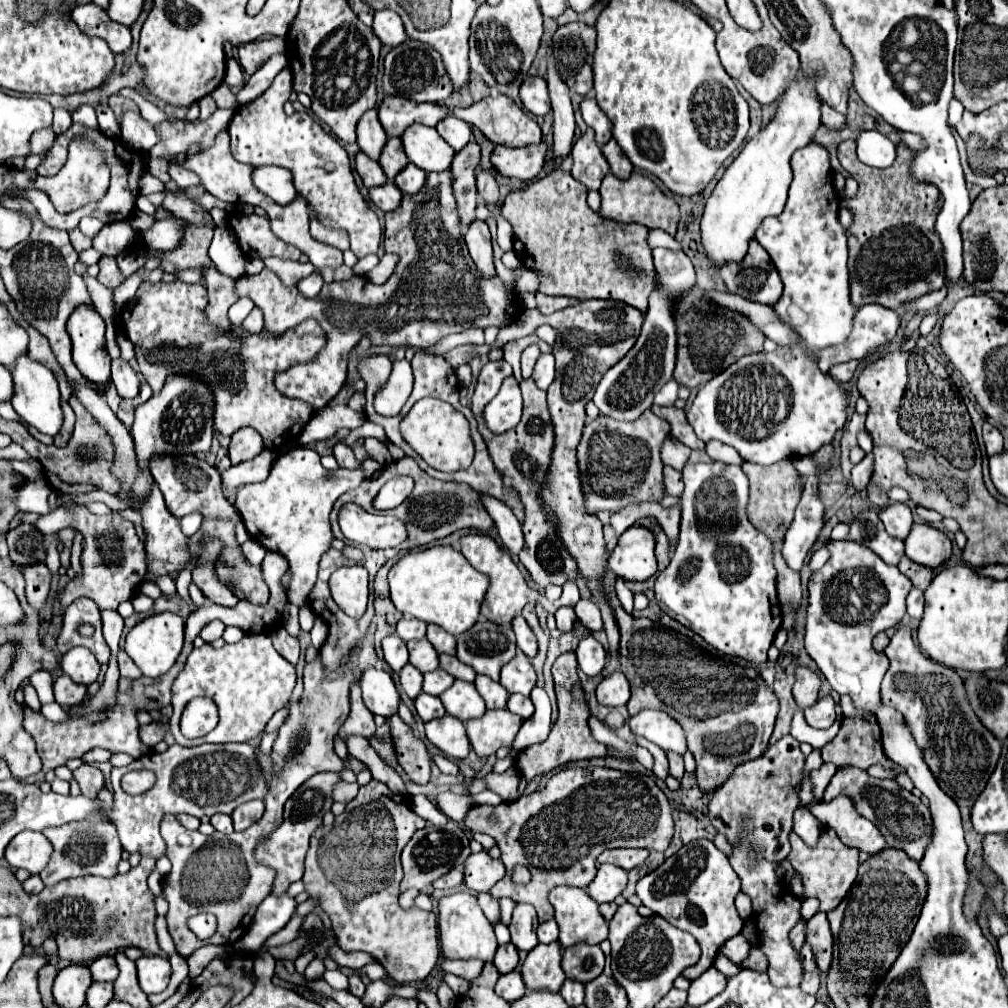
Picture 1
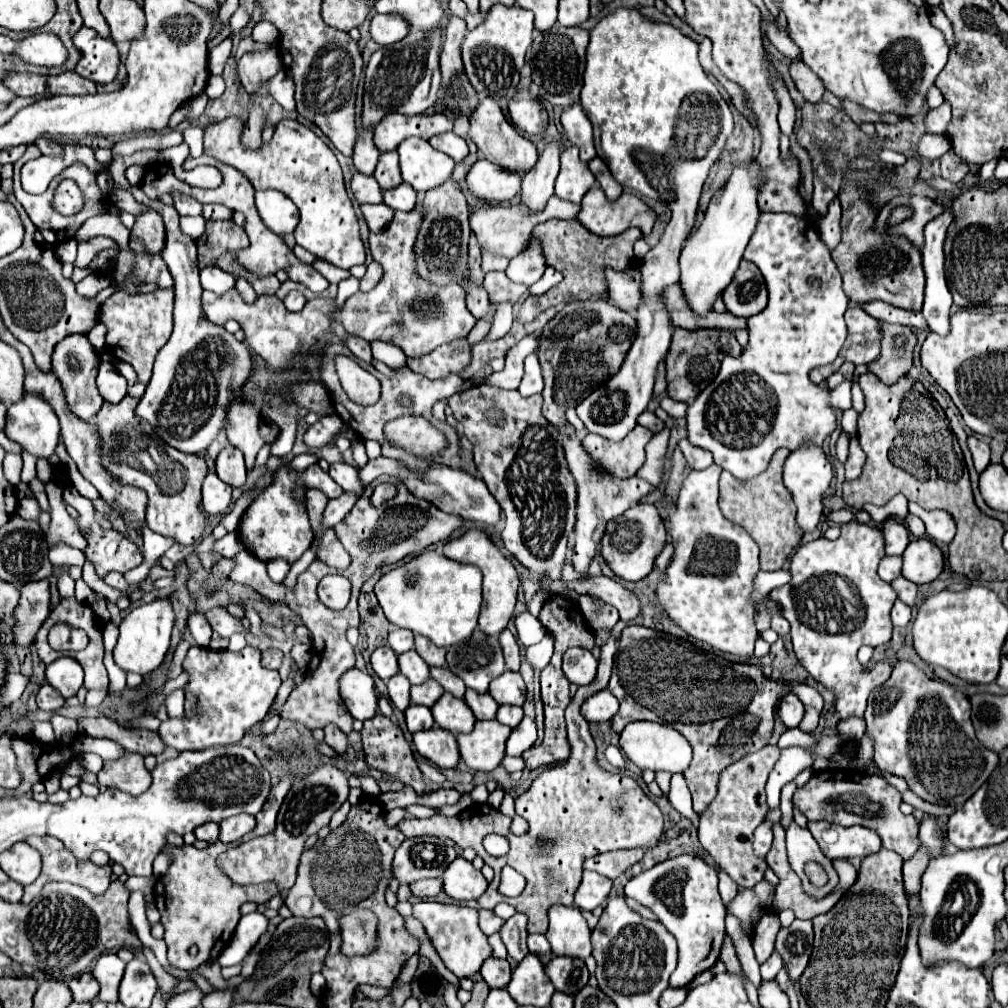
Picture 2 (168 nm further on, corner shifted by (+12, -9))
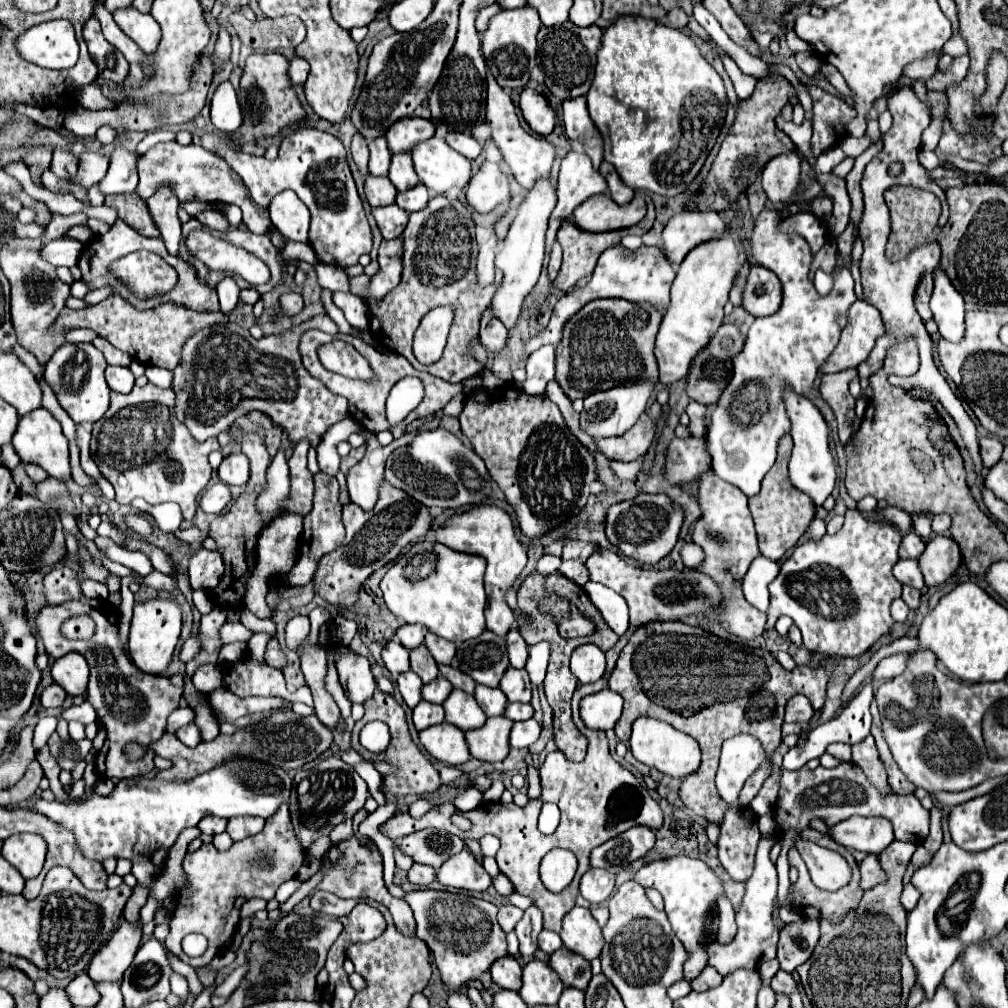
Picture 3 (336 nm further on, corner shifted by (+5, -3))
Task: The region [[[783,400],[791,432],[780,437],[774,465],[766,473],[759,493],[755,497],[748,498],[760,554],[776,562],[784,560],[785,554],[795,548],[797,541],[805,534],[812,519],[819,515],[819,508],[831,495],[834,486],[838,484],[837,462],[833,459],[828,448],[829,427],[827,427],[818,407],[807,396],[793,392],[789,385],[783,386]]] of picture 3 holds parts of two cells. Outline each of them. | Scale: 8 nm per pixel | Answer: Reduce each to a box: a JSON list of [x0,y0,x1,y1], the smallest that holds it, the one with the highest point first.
[[783,385,837,507],[748,434,819,562]]

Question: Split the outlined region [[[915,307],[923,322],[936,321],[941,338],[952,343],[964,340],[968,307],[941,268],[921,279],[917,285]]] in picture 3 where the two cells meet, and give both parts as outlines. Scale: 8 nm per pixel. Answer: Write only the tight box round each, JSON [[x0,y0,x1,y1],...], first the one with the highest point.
[[929,268,968,343],[915,274,933,322]]

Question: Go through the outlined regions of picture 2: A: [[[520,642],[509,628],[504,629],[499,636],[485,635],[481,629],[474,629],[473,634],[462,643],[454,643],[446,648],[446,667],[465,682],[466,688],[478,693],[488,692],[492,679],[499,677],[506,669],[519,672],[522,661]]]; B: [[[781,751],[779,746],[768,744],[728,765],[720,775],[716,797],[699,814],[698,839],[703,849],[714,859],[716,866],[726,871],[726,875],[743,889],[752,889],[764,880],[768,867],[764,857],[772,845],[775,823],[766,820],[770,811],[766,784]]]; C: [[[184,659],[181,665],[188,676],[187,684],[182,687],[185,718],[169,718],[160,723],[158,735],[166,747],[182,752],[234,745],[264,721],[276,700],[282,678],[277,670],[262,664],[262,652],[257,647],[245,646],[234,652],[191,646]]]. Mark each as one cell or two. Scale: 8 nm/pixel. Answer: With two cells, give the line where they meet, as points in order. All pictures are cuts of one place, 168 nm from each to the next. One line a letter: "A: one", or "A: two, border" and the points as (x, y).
A: two, border (498, 636), (502, 652), (506, 668)
B: two, border (766, 820), (753, 832), (752, 840), (753, 851), (763, 858)
C: one

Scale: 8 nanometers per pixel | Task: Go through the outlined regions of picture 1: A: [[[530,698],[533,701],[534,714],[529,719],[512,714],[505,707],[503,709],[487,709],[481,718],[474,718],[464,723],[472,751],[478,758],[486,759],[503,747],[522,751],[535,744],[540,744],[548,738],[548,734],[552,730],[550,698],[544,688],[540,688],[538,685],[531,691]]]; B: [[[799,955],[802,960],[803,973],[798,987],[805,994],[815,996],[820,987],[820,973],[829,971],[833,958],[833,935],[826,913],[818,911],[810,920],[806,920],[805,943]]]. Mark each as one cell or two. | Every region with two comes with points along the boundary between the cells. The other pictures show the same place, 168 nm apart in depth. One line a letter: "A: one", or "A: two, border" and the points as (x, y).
A: two, border (524, 719), (512, 741), (512, 748)
B: two, border (805, 943), (810, 946), (816, 967), (820, 972)

